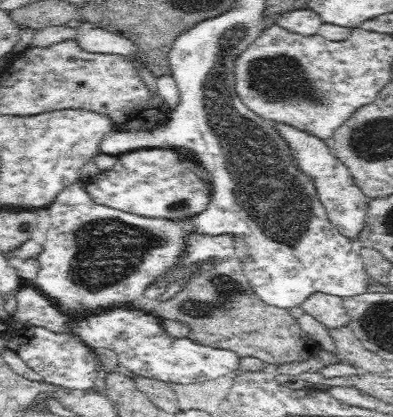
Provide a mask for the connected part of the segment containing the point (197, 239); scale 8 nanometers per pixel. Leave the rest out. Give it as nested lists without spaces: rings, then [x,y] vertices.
[[[221,234],[216,236],[195,235],[190,239],[190,255],[187,255],[182,265],[191,265],[195,261],[214,258],[225,258],[233,256],[234,236]]]

